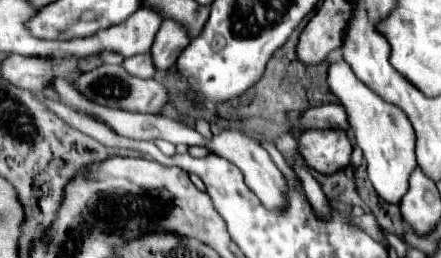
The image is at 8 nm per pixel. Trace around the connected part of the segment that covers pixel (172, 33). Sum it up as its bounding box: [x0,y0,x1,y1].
[150,20,190,76]

